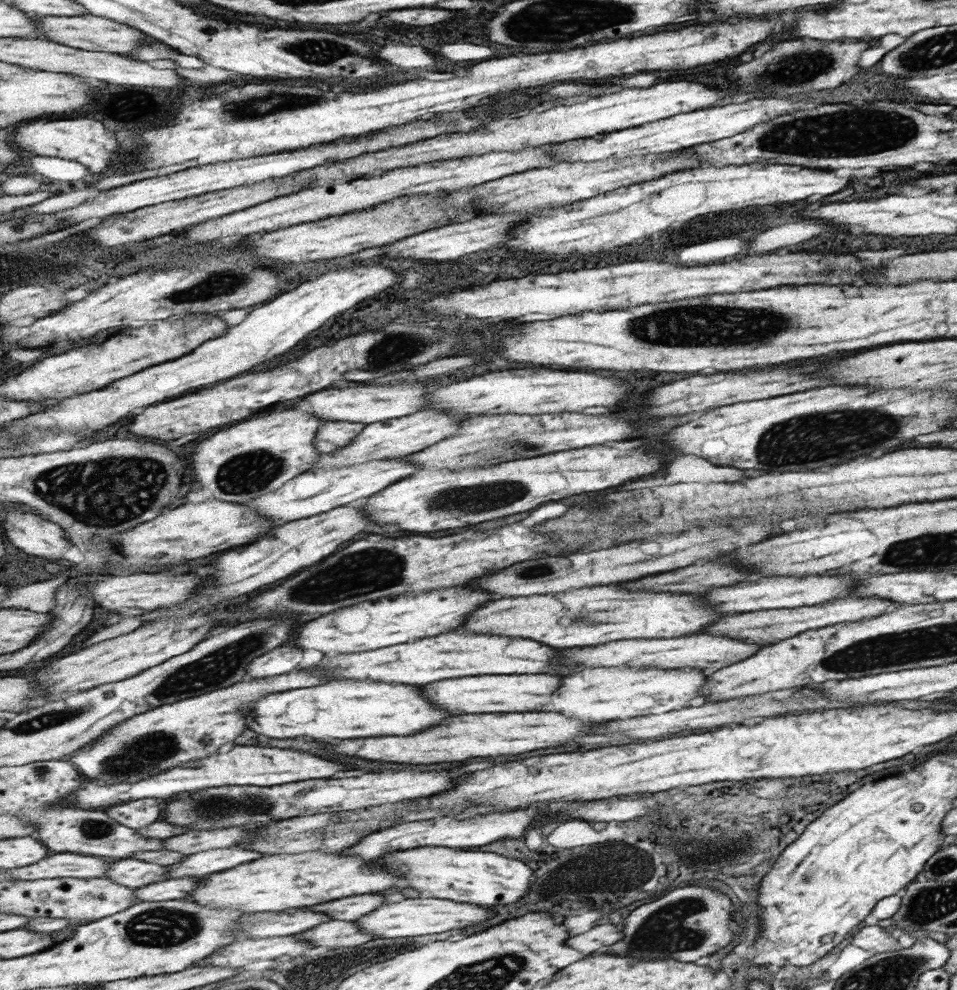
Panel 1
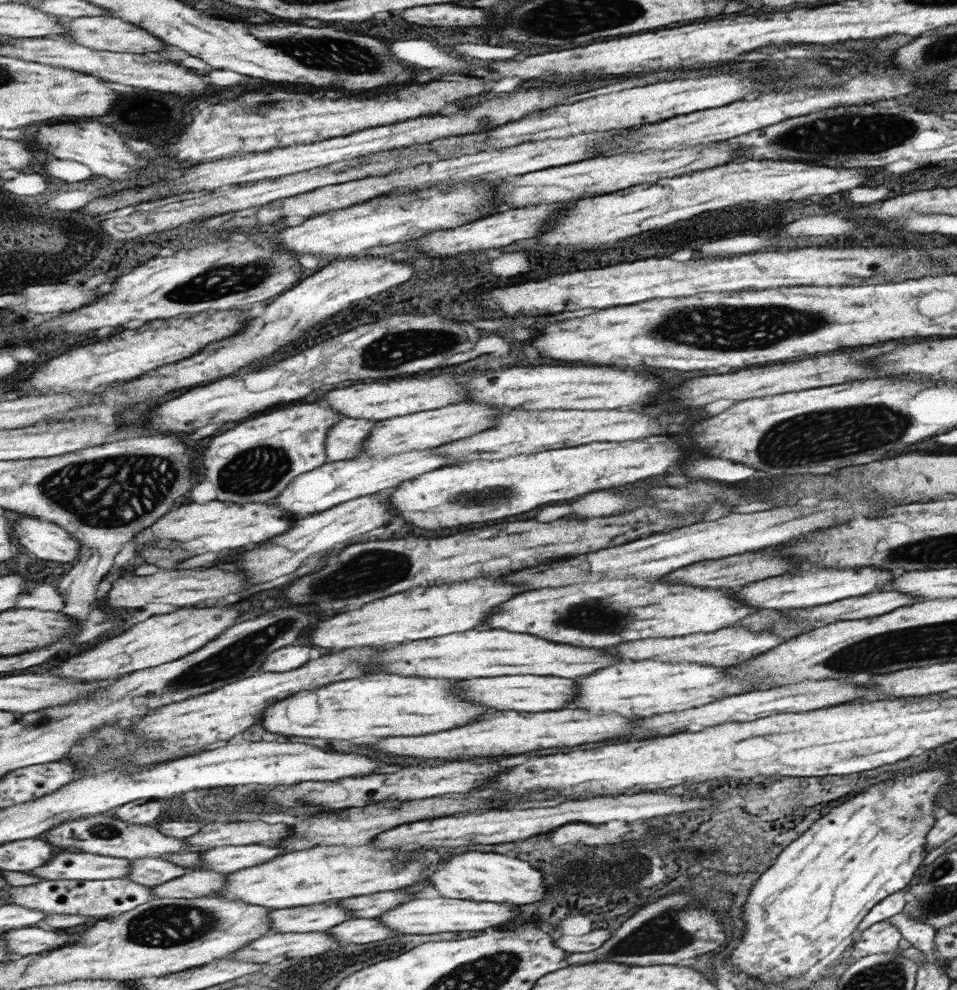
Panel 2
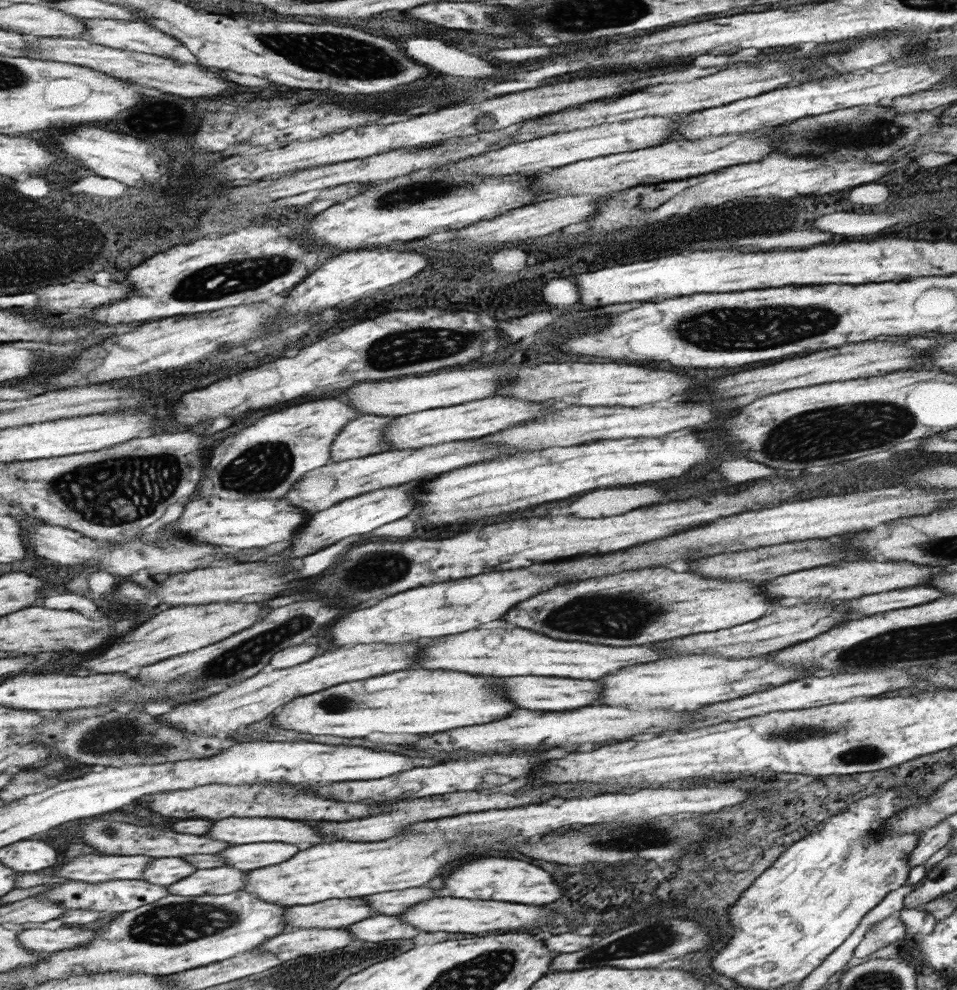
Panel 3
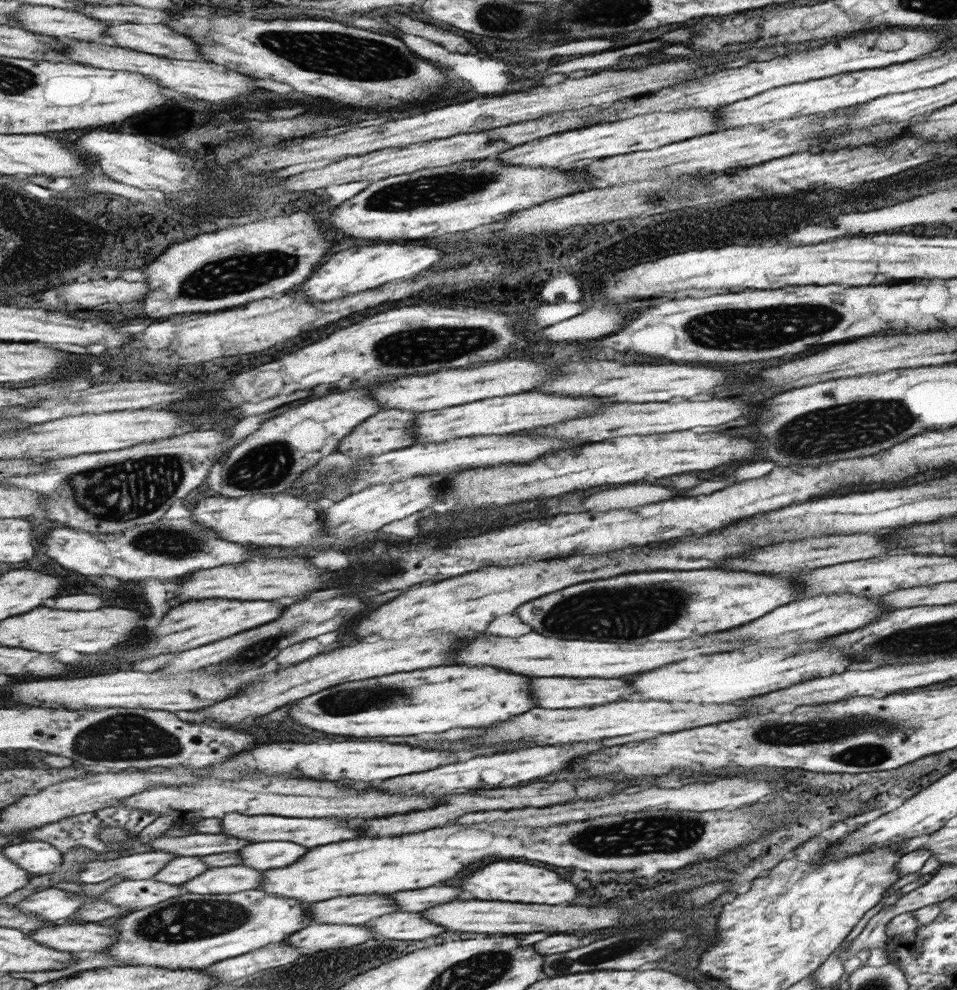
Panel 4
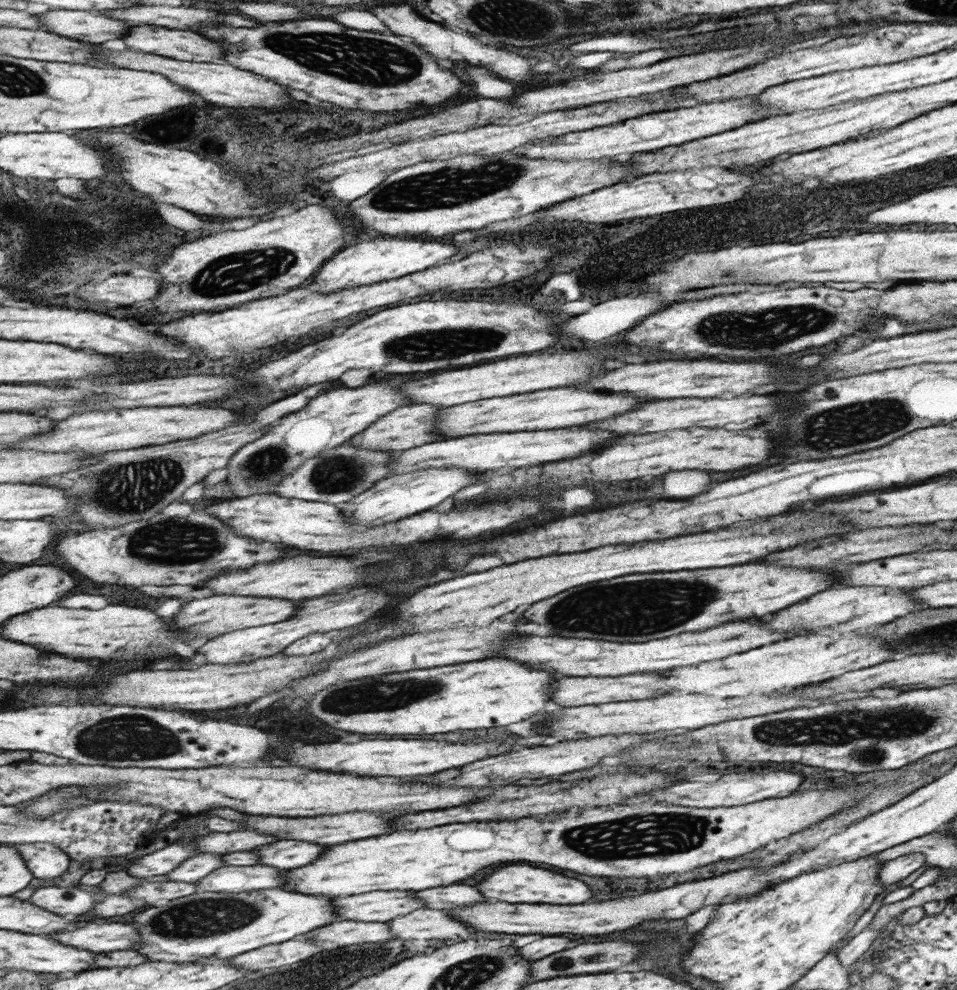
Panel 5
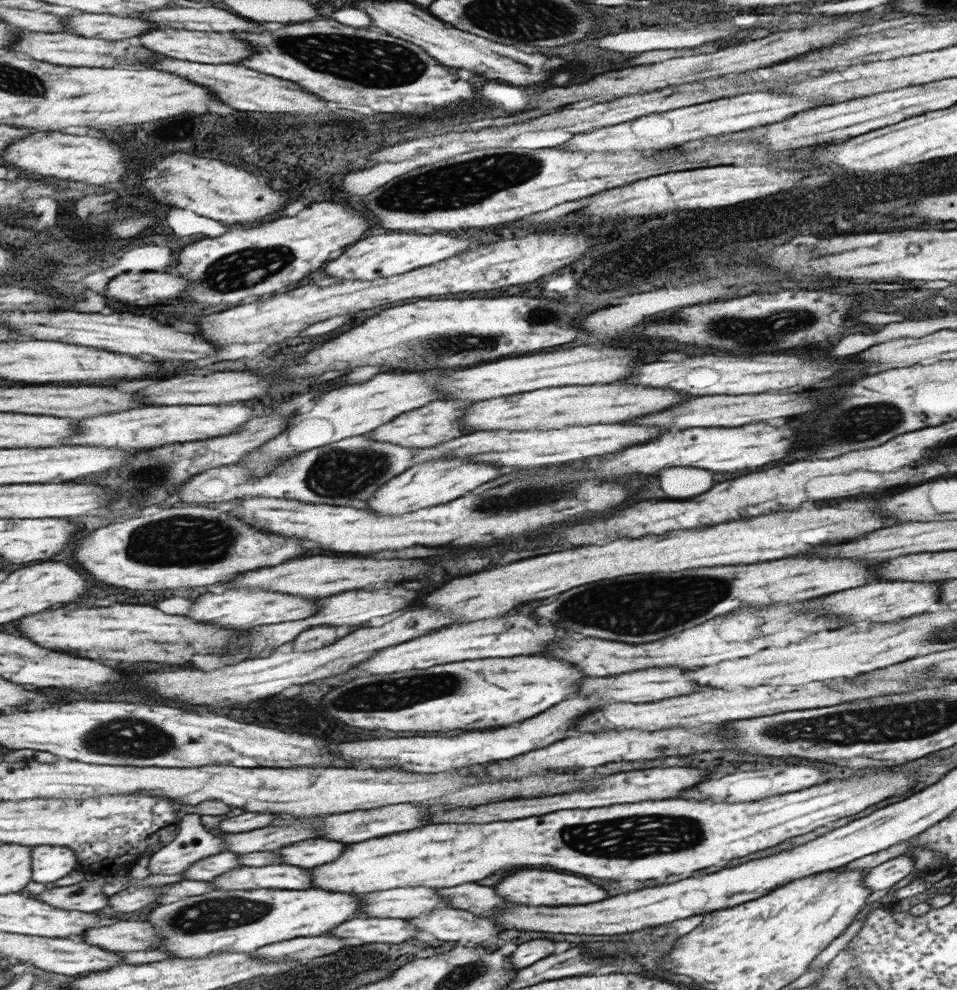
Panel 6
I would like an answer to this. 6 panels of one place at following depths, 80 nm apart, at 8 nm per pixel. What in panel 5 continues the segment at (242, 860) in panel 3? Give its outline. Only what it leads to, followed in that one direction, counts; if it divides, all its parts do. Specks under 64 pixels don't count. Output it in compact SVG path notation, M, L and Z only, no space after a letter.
M289 839L256 848L254 852L260 856L261 865L276 866L289 871L315 862L327 847L331 846Z

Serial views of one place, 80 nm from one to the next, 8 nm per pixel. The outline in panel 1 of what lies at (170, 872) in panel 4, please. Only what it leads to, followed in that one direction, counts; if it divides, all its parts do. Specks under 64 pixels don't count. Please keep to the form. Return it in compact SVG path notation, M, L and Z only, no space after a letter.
M136 858L115 860L110 869L109 879L132 888L141 888L147 884L171 879L166 865L153 864Z

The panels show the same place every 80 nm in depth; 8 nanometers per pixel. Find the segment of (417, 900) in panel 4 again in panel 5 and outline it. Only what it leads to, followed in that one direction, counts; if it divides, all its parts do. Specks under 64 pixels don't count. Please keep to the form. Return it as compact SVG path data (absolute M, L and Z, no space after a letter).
M439 886L414 892L416 898L426 902L427 909L448 910L455 907L464 907L469 904L483 902L479 892L473 886Z

